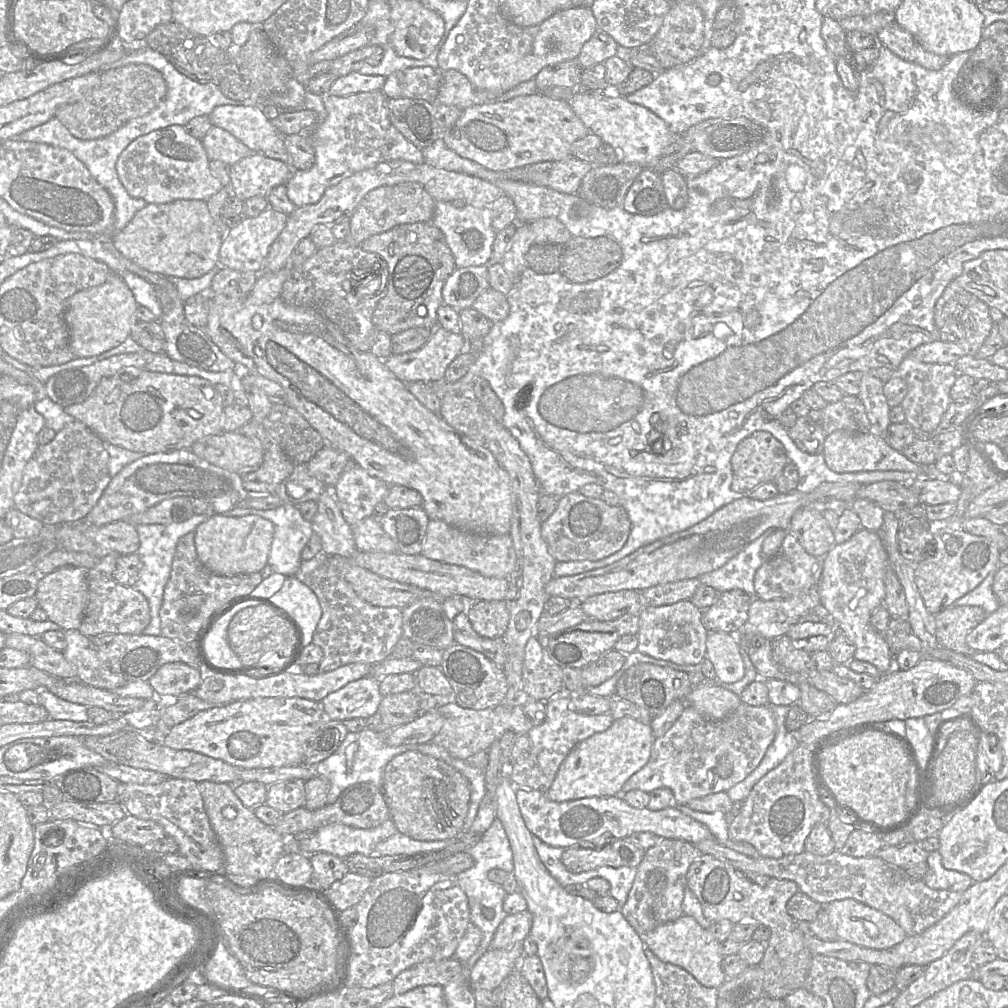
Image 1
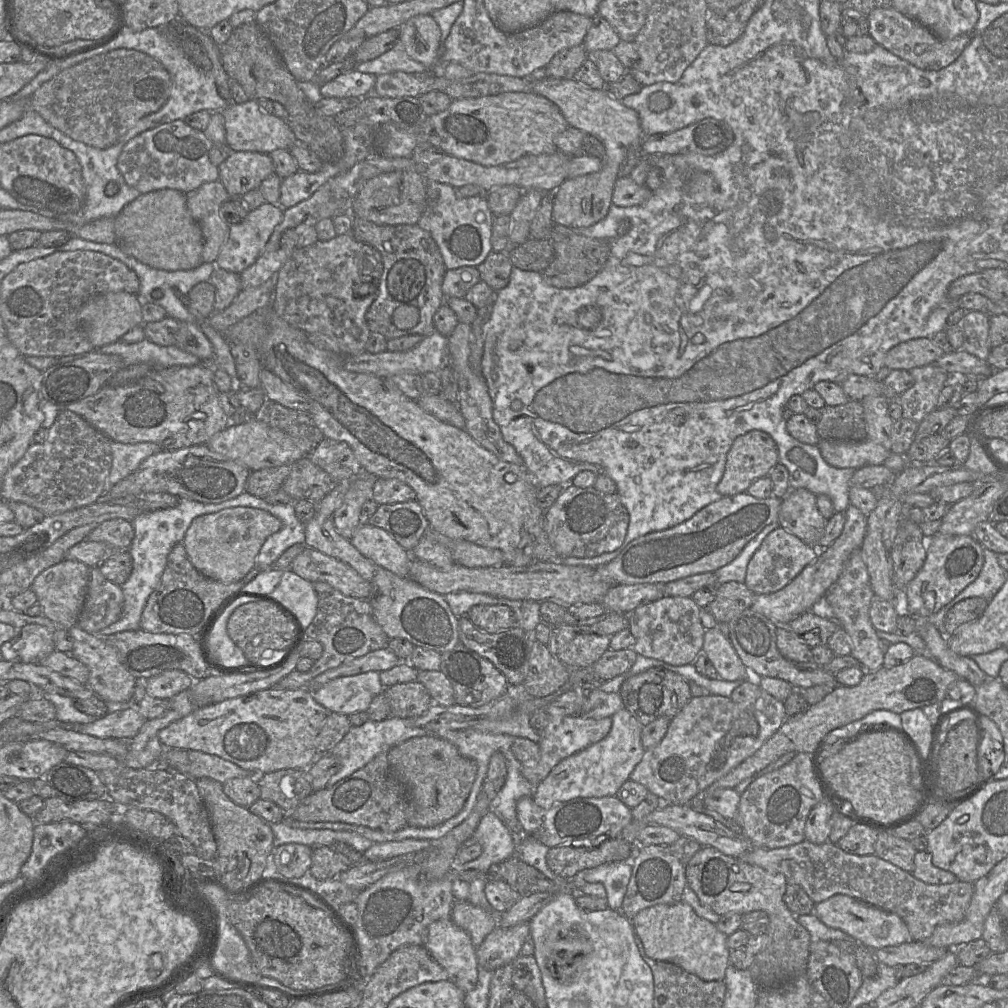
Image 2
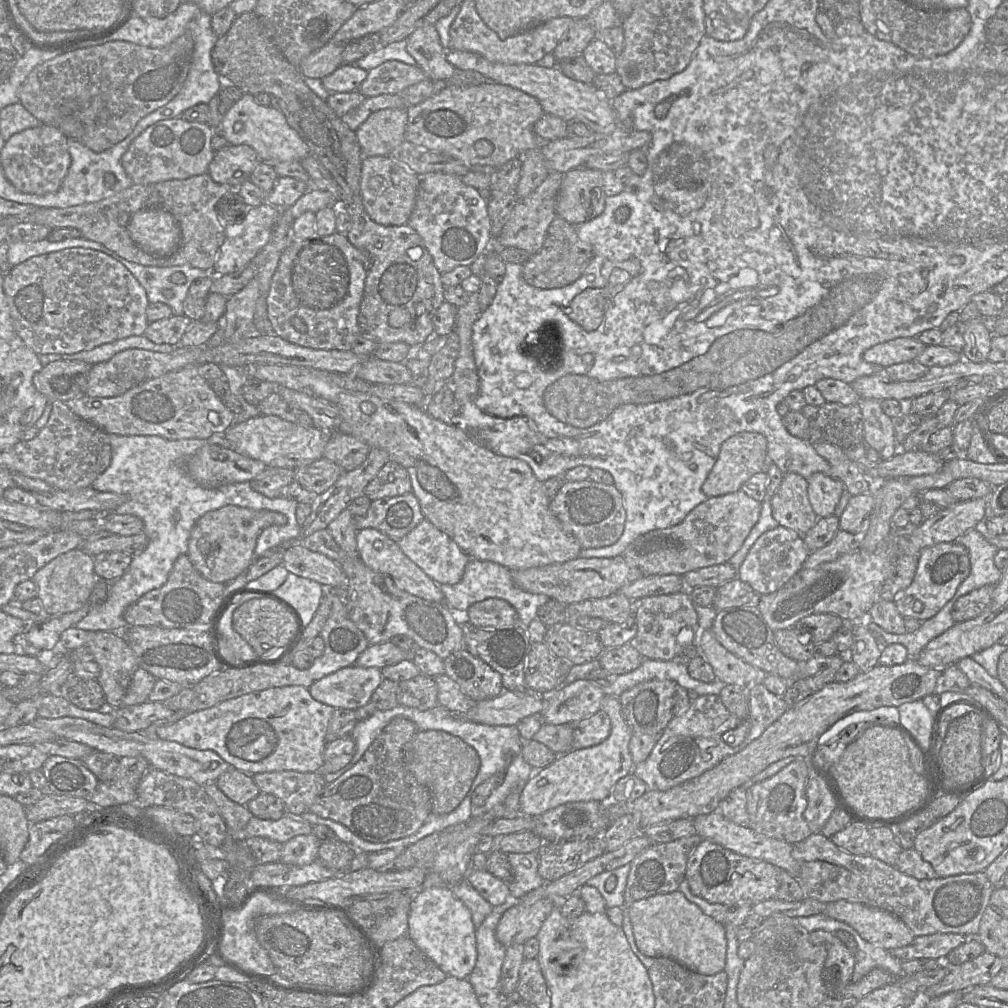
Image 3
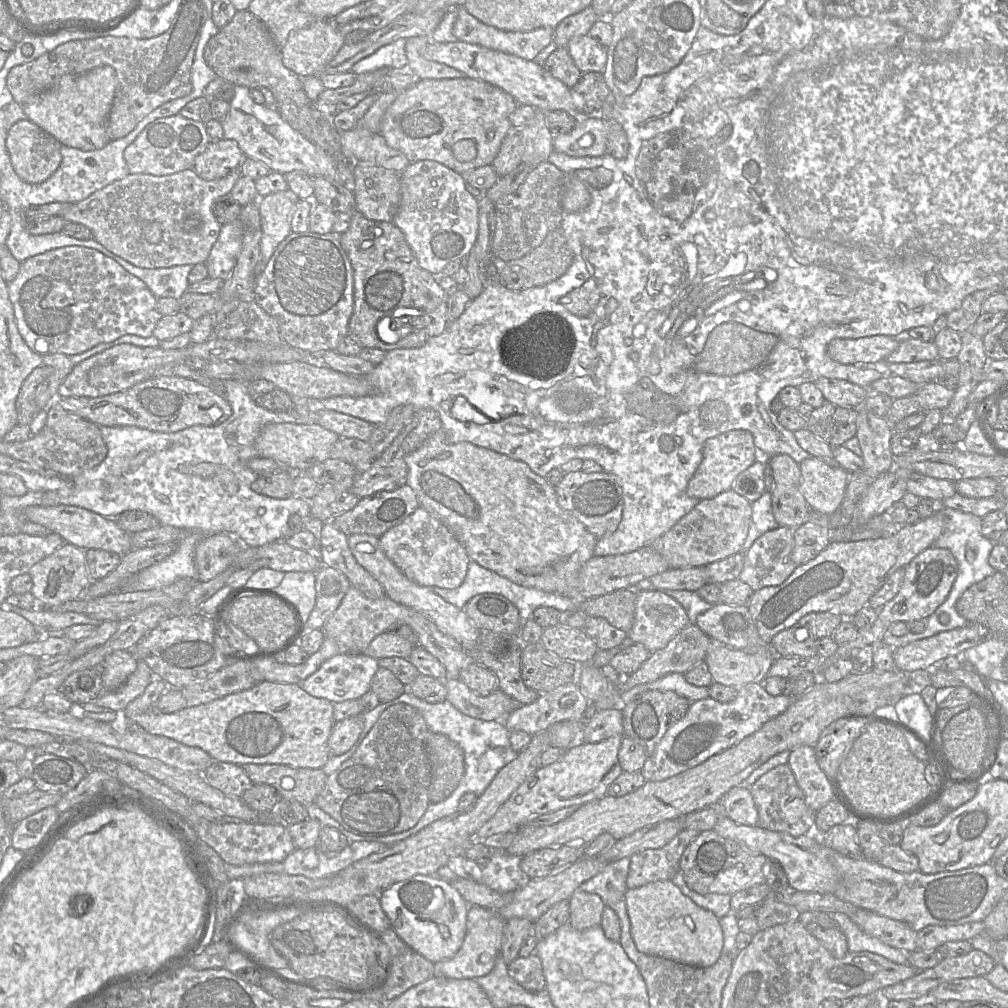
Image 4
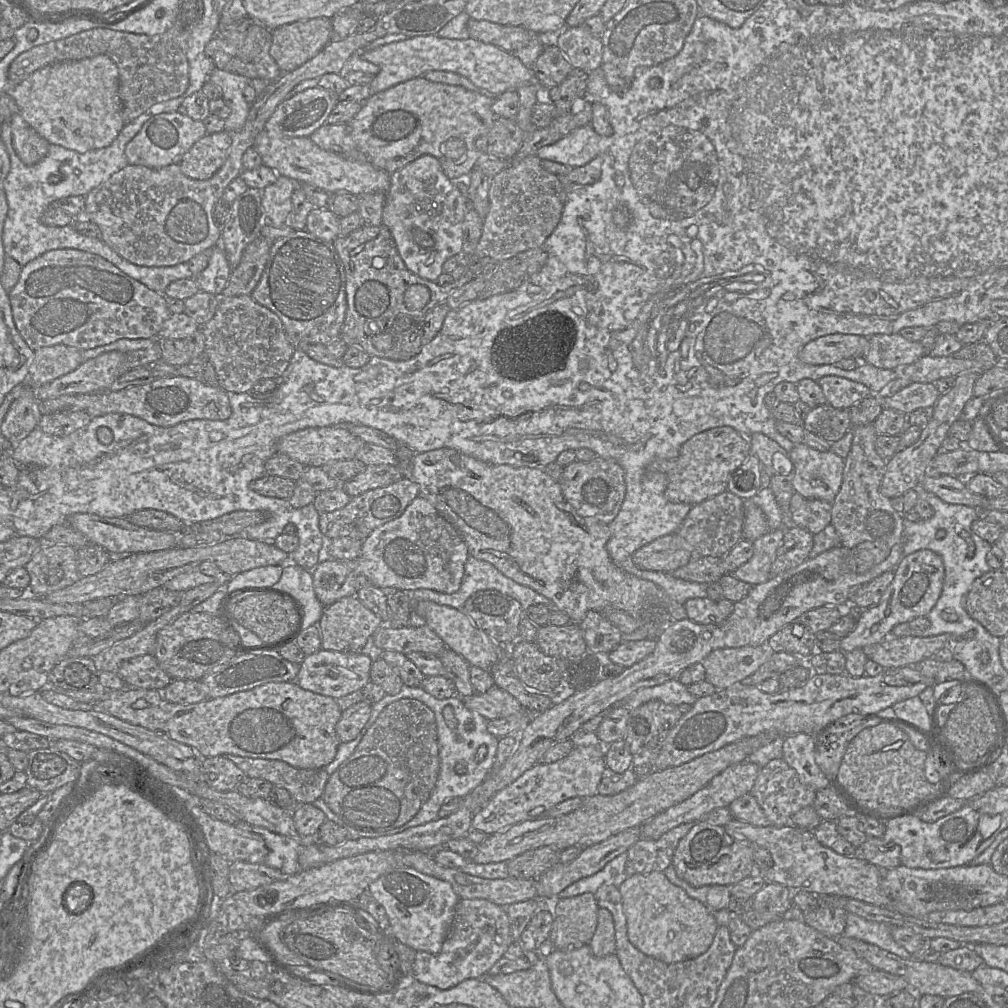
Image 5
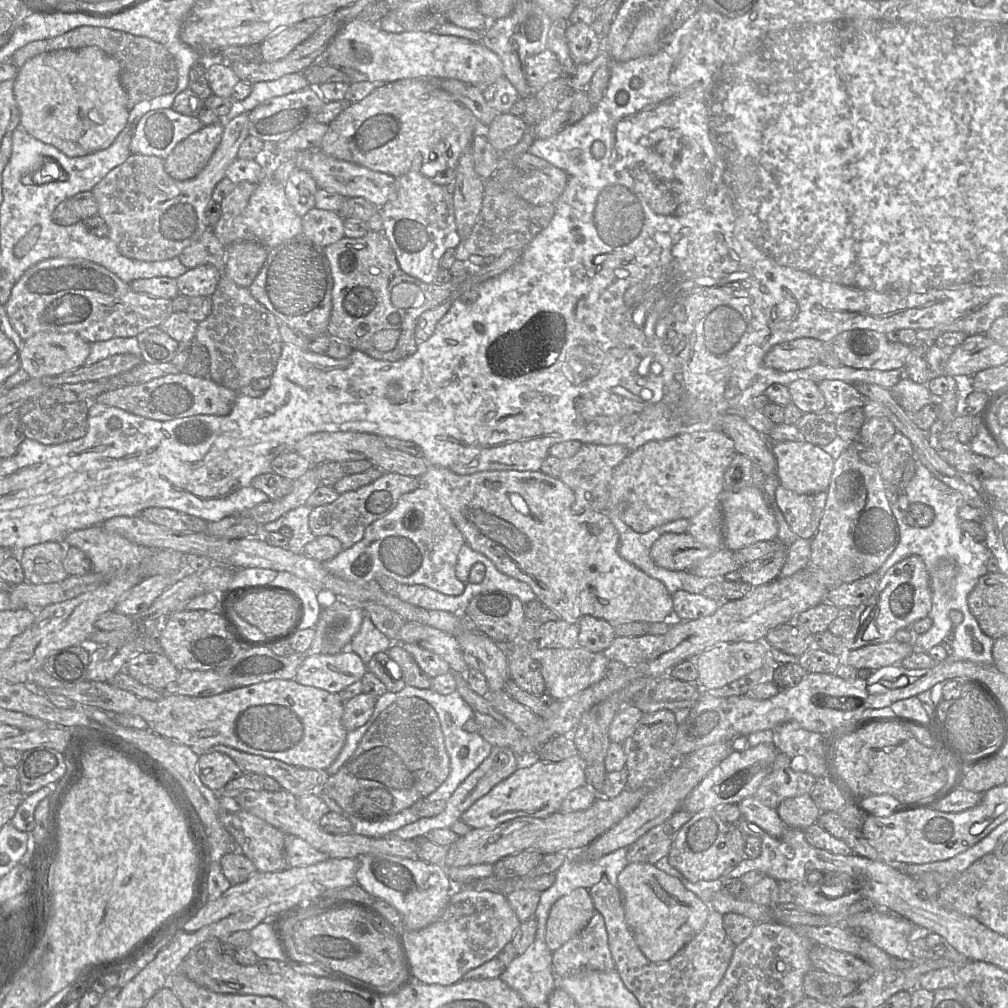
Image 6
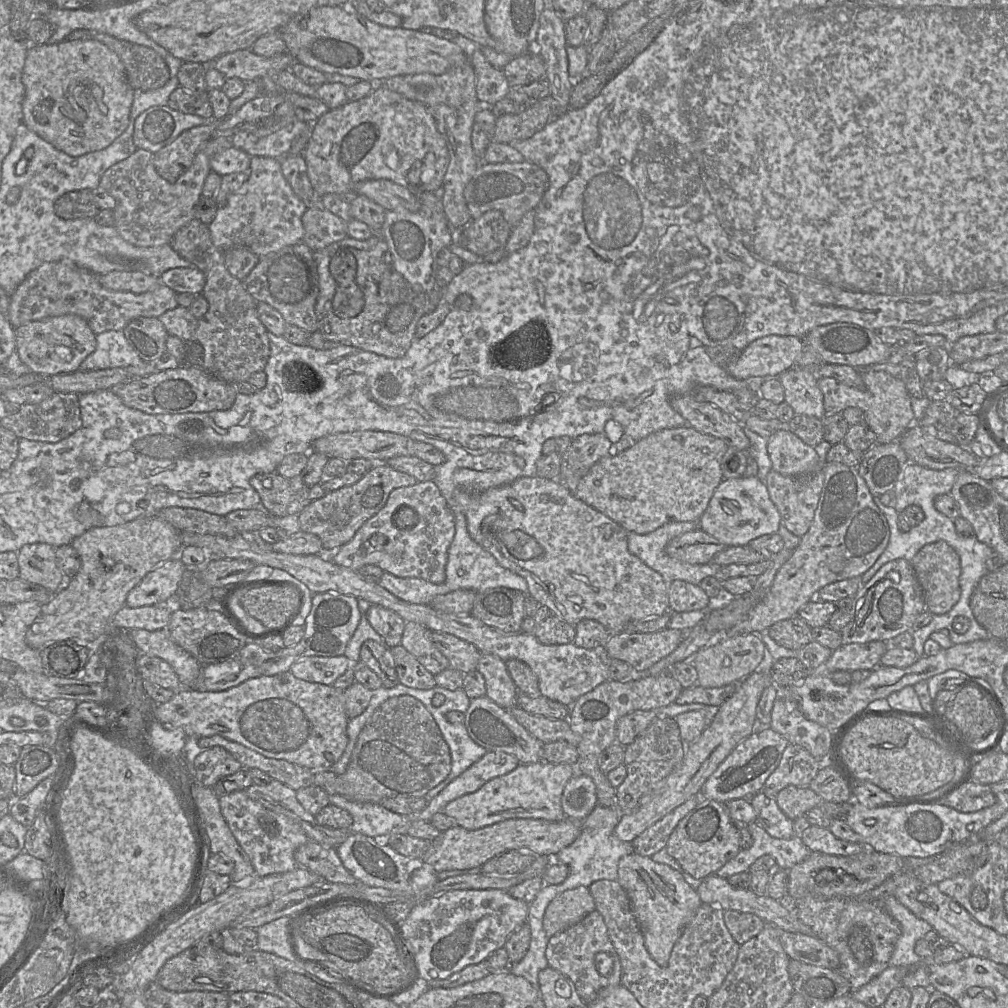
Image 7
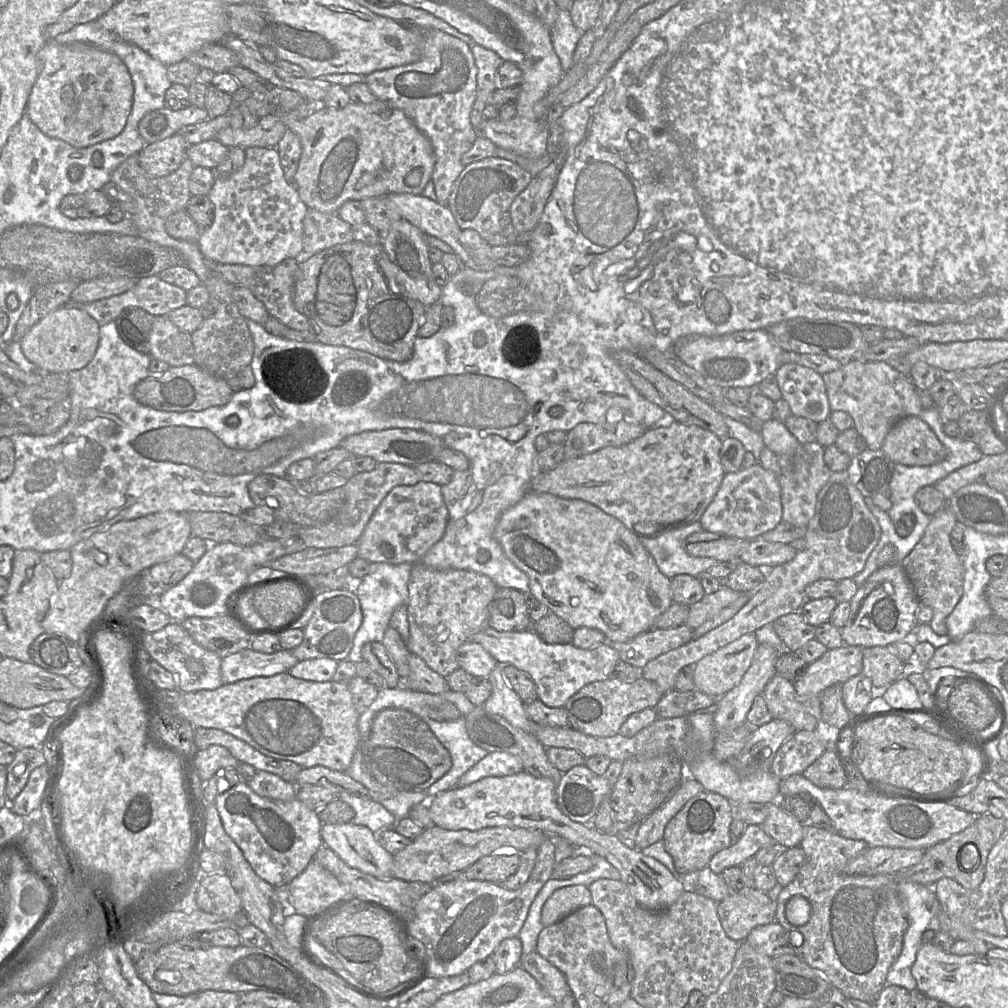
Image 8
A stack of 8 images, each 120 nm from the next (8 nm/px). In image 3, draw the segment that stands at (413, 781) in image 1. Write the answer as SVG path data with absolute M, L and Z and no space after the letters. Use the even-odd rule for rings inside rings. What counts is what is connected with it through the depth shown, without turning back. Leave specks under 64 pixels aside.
M441 730L418 731L405 746L405 762L416 780L431 794L431 812L451 813L470 793L481 765L477 751L461 737Z

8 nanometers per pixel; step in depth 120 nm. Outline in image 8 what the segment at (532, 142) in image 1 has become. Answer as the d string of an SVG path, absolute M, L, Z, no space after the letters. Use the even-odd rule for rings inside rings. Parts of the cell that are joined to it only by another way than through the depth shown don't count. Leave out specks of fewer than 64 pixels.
M376 99L369 104L349 103L341 110L321 109L315 110L307 117L295 118L289 112L277 111L279 119L300 138L302 144L302 154L299 160L297 172L295 175L294 186L301 200L306 204L309 210L317 210L324 213L335 213L347 201L363 201L372 197L388 196L394 193L407 193L413 195L421 195L427 182L431 180L435 166L435 154L430 140L417 128L414 122L406 116L406 114L385 101ZM412 171L421 173L420 182L416 186L408 186L406 184L406 176Z

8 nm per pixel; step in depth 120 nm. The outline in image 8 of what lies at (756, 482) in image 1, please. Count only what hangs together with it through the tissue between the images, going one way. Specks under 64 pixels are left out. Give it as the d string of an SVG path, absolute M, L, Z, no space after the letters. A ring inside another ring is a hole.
M678 421L646 430L640 437L619 447L605 447L593 453L565 459L554 469L536 472L529 491L550 493L566 499L581 499L617 518L640 537L653 537L665 531L698 522L717 493L725 470L720 460L722 440L711 431Z

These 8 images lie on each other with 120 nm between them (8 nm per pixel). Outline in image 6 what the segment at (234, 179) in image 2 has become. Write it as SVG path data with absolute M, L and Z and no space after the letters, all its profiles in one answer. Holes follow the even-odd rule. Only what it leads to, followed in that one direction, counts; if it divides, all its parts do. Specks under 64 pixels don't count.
M221 119L212 125L203 126L180 141L164 159L166 172L179 181L197 176L219 145L224 123L225 119Z

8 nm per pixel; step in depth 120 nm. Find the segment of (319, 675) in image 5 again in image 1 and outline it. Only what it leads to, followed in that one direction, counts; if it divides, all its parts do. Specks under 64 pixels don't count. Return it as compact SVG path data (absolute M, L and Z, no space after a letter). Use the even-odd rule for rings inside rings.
M366 676L330 693L320 705L326 719L342 722L353 718L367 719L378 711L382 697L379 679Z

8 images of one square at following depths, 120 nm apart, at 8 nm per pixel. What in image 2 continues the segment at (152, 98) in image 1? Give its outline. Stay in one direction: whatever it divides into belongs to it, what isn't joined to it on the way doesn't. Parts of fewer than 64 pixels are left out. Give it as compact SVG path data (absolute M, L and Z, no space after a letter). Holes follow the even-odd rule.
M119 48L62 70L29 98L30 108L54 128L95 148L114 145L141 118L158 111L171 93L171 77L151 56Z

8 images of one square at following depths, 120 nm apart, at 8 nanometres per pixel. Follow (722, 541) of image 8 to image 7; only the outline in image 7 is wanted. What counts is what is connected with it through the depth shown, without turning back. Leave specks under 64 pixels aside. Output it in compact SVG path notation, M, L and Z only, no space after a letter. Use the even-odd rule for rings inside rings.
M697 528L671 539L665 551L669 557L682 562L707 564L725 548L716 538Z

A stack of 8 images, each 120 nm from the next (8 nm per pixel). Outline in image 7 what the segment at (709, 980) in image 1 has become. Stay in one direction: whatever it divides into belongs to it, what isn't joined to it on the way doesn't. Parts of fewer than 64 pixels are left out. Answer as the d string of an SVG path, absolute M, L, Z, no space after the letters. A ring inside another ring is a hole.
M635 853L620 859L617 881L628 895L648 953L656 964L665 966L682 930L702 904L697 892L668 865L654 862L650 857Z

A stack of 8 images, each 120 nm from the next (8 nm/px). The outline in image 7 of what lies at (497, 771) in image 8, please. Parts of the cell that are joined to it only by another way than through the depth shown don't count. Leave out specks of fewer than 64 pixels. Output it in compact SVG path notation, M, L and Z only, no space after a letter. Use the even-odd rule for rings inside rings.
M488 751L429 801L427 807L418 813L415 819L430 822L436 813L443 812L449 802L477 791L491 779L513 771L519 764L519 760L512 754Z

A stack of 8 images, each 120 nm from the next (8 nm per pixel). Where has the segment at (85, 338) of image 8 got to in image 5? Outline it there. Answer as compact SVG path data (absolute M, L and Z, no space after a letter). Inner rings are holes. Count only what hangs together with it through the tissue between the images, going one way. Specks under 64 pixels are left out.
M57 344L34 351L28 378L31 387L41 386L74 371L82 361L82 351Z

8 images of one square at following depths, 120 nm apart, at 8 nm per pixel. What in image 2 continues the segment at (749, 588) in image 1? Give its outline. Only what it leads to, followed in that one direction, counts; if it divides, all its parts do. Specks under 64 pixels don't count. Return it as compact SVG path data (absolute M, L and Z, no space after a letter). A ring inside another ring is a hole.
M778 521L765 526L746 544L741 553L733 561L716 570L714 573L717 577L718 584L723 584L729 581L745 583L747 565L750 559L759 548L762 541L778 527L780 527Z

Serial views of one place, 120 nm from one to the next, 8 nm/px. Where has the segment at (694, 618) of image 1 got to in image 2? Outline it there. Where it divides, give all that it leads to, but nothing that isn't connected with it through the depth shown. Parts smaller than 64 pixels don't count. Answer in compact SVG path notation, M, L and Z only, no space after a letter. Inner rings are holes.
M663 596L625 615L629 621L629 629L635 637L632 648L639 655L678 666L694 663L703 652L705 615L692 597Z

